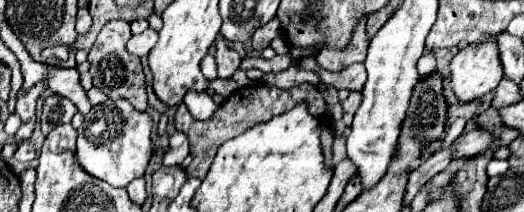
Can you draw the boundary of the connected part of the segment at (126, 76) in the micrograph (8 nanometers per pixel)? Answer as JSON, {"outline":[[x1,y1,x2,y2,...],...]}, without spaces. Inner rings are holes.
{"outline":[[123,20,107,22,89,52,89,64,91,64,89,72,93,76,93,86,99,88,101,92,105,92,109,98,113,98,113,100,127,98,133,102,135,108,145,110,147,108,147,82,145,82,141,62,125,50,125,44,129,38,131,38,131,30,129,30,127,22,123,22]]}

